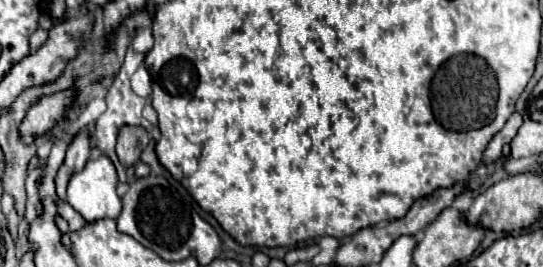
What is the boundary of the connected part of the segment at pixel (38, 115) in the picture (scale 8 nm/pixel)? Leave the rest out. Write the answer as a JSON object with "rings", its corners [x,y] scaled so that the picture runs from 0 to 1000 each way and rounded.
{"rings":[[[131,341],[101,348],[90,363],[76,363],[68,393],[61,393],[42,446],[35,491],[39,491],[39,528],[57,536],[64,506],[76,506],[90,491],[120,423],[120,408],[131,386]]]}

